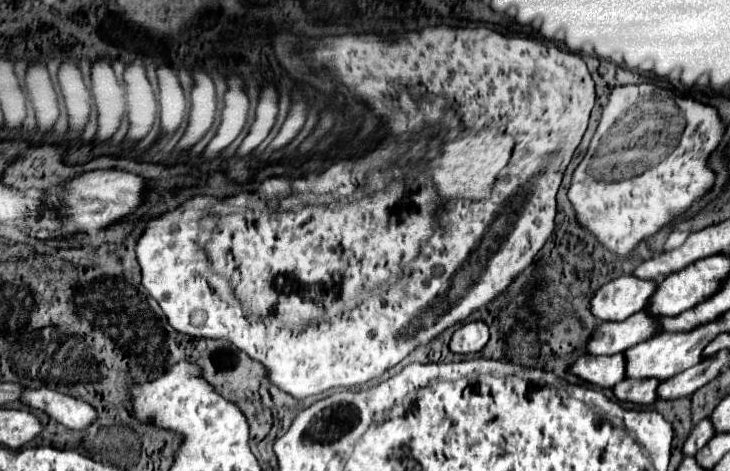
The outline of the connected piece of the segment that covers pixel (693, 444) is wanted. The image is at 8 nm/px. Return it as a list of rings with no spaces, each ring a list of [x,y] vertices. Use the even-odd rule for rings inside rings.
[[[704,419],[700,421],[698,425],[694,425],[690,437],[686,439],[684,443],[684,455],[696,455],[698,449],[702,449],[710,439],[714,437],[714,427],[712,427],[712,421],[710,419]]]

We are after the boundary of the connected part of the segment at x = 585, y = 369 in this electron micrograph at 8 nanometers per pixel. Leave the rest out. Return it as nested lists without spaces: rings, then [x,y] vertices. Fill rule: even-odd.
[[[624,353],[616,355],[582,355],[570,369],[574,375],[582,377],[600,387],[612,389],[616,383],[626,379]]]

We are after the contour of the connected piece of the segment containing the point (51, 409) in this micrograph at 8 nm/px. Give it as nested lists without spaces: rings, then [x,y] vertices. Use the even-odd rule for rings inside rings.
[[[46,387],[26,389],[22,403],[28,403],[30,407],[48,413],[52,419],[56,419],[64,427],[76,429],[76,431],[88,429],[98,419],[98,413],[90,403],[82,399],[74,399],[70,395],[62,395]]]

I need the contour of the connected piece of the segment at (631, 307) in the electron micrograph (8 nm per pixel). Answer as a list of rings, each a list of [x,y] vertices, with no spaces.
[[[634,275],[618,277],[600,287],[592,297],[592,313],[602,321],[622,321],[638,309],[644,309],[650,303],[652,293],[656,293],[654,281],[638,279]]]

